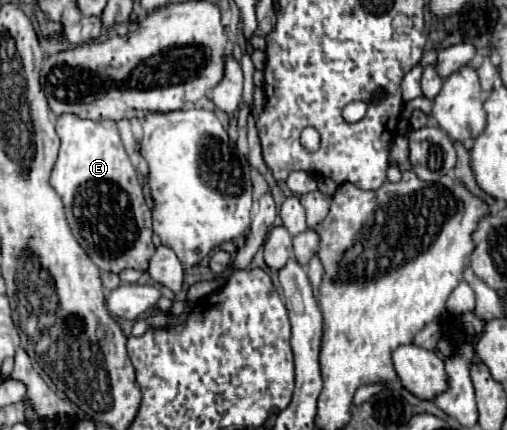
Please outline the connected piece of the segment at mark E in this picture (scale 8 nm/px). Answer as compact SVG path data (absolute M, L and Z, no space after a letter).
M61 114L57 118L57 136L61 148L49 184L63 200L75 240L105 272L119 274L127 268L145 272L155 252L151 242L151 210L117 126Z

